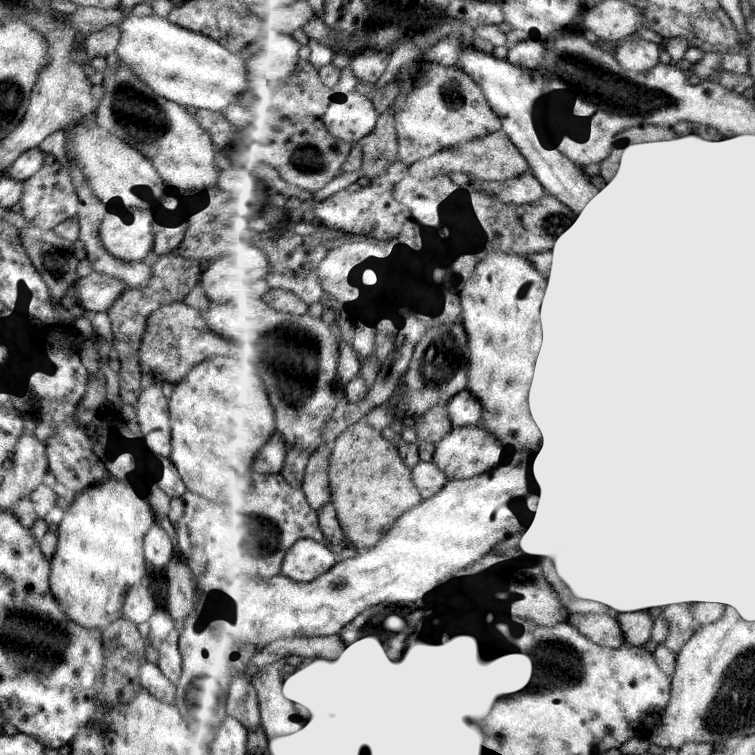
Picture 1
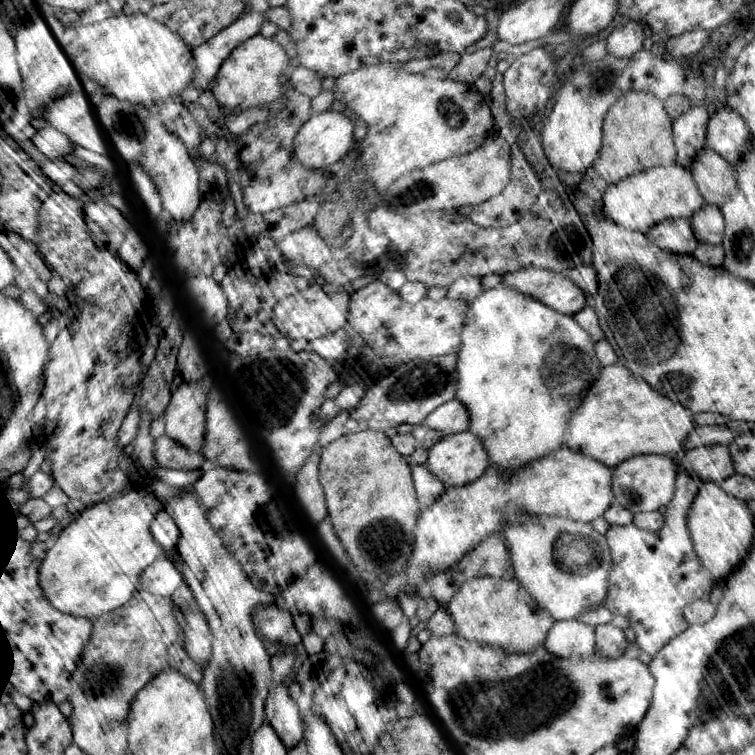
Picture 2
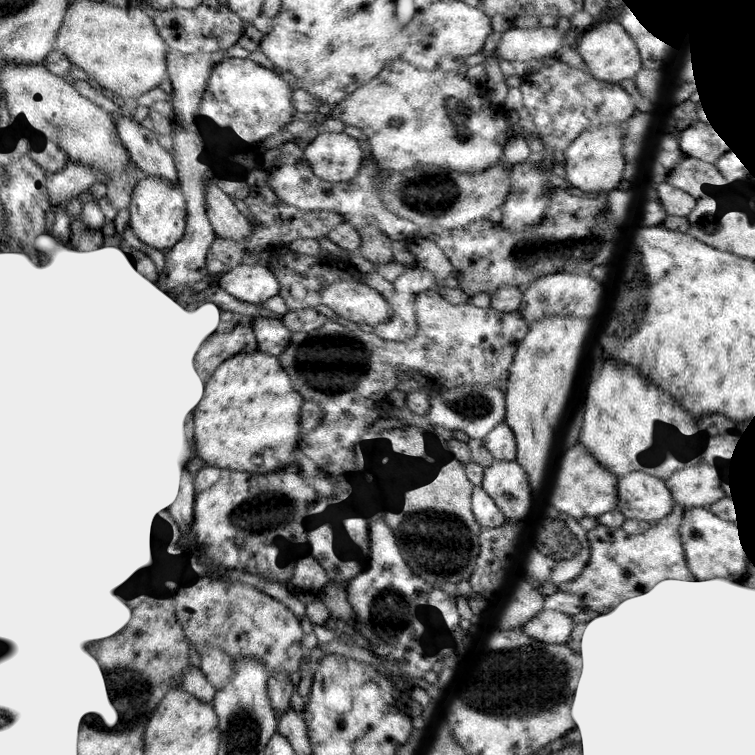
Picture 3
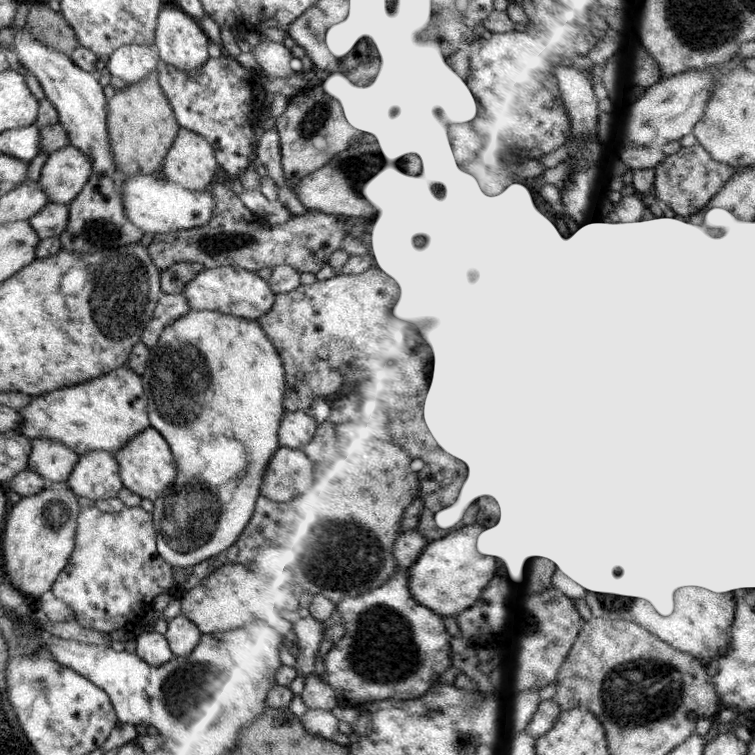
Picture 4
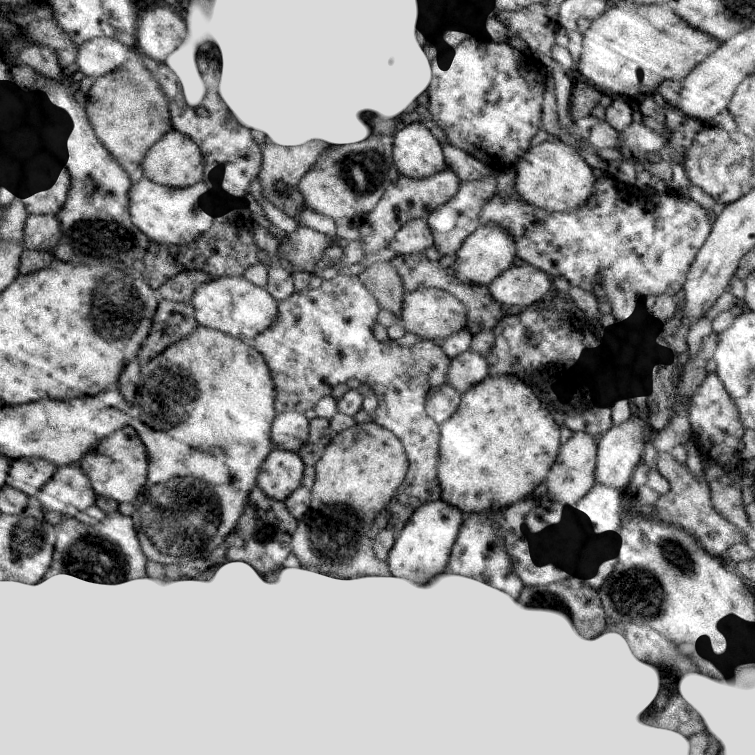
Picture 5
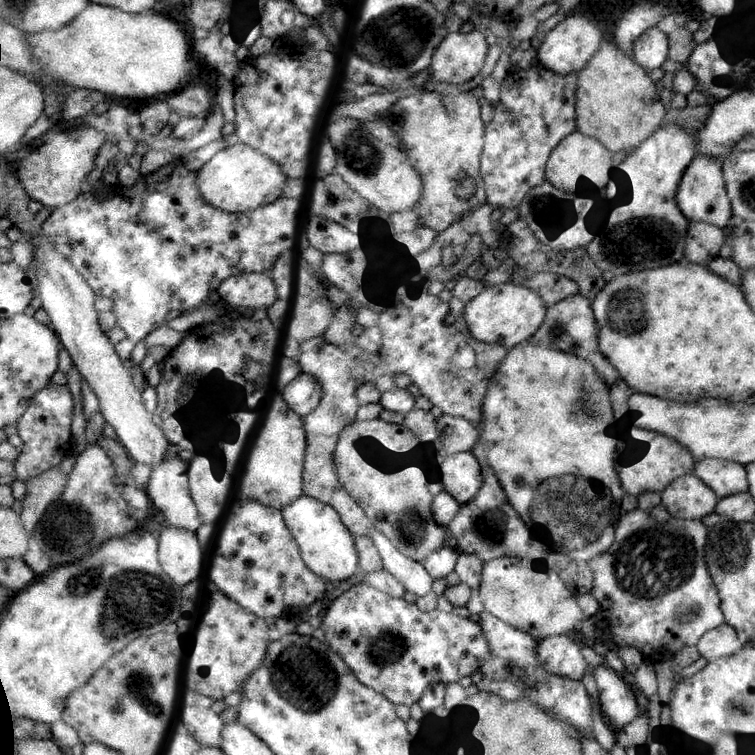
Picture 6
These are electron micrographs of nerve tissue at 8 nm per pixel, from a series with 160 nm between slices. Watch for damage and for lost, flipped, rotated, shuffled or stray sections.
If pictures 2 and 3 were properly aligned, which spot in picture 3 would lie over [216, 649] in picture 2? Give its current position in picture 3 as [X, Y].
[217, 654]

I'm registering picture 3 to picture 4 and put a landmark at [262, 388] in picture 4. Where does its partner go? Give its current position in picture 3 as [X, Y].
[529, 411]

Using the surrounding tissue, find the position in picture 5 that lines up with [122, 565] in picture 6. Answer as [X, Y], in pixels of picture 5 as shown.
[649, 561]

